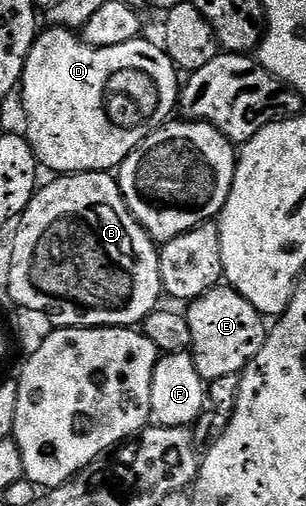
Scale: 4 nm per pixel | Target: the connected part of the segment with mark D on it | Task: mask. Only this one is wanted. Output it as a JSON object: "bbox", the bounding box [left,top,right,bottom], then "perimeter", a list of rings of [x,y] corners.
{"bbox":[18,28,178,176],"perimeter":[[[47,28],[41,29],[36,35],[34,44],[30,48],[30,56],[26,56],[26,64],[24,65],[24,75],[20,78],[20,87],[18,94],[24,97],[24,127],[23,133],[28,139],[30,148],[34,152],[37,163],[41,167],[44,166],[56,176],[65,174],[85,174],[86,172],[112,172],[119,168],[126,160],[126,156],[130,156],[130,152],[134,152],[134,148],[138,148],[138,144],[142,144],[142,140],[146,140],[146,136],[150,136],[158,127],[164,125],[173,117],[174,111],[178,106],[178,81],[176,75],[178,69],[172,62],[163,45],[155,46],[152,42],[147,42],[144,36],[130,40],[126,44],[118,44],[114,48],[94,48],[87,46],[83,37],[77,36],[73,31],[63,28]]]}

